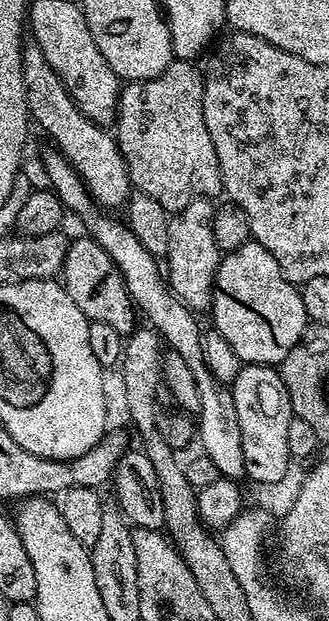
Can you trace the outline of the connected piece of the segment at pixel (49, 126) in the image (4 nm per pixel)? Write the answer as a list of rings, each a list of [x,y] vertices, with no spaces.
[[[33,37],[23,40],[21,77],[25,77],[27,114],[34,126],[36,123],[56,143],[52,144],[70,161],[87,186],[87,192],[100,208],[122,208],[130,199],[133,188],[114,134],[106,126],[94,123],[89,117],[85,117],[85,113],[81,113],[69,89],[65,89],[61,77],[57,77],[53,65],[45,61],[45,53],[41,53],[41,45],[37,45]]]

